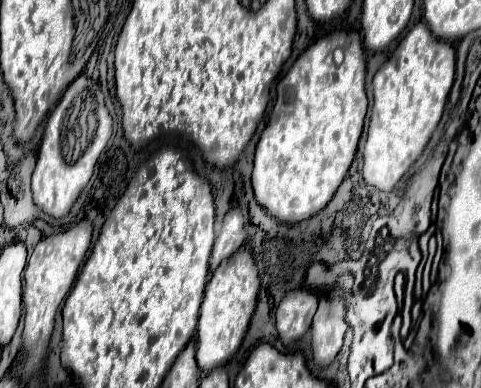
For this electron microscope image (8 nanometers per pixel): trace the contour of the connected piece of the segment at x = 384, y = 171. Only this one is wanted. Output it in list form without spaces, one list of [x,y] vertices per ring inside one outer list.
[[[417,22],[373,78],[375,106],[363,152],[363,178],[367,184],[377,190],[395,188],[411,164],[421,156],[433,130],[437,128],[453,80],[455,48],[447,42],[435,40],[429,26],[425,22]]]

